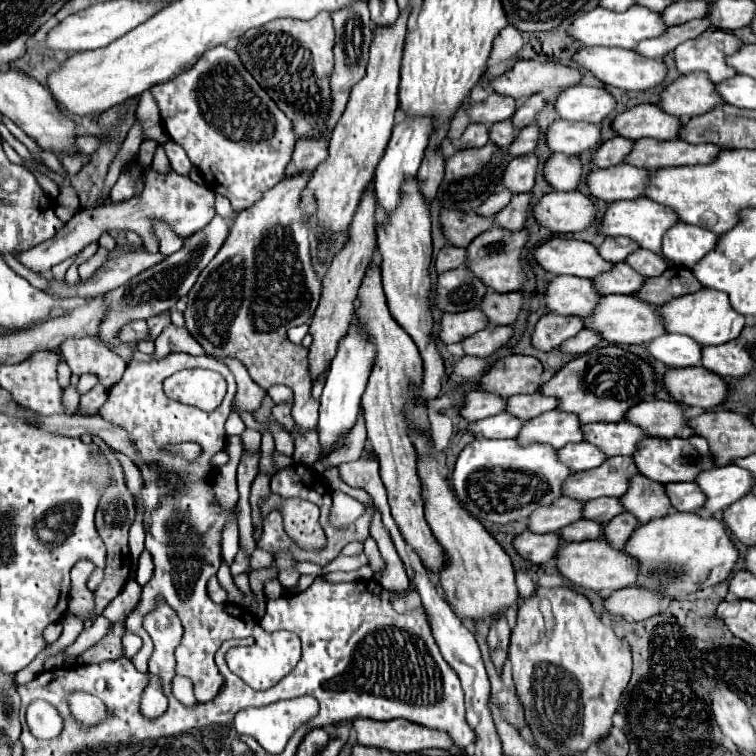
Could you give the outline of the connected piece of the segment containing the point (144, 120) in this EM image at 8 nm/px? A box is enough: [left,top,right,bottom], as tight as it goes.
[137,91,167,145]

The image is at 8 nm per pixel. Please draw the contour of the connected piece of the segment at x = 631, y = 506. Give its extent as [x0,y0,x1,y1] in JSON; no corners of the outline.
[619,475,671,523]

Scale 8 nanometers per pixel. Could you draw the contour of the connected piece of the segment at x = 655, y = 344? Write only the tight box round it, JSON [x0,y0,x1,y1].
[645,335,701,367]

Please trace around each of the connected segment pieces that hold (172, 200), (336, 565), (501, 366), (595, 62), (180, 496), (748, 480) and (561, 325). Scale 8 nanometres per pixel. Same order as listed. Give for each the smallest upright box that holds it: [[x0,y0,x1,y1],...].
[[19,167,215,273],[321,553,367,575],[481,355,543,399],[573,47,667,91],[99,353,259,703],[695,465,753,513],[531,313,583,351]]

